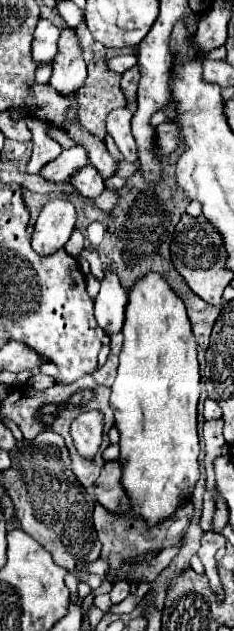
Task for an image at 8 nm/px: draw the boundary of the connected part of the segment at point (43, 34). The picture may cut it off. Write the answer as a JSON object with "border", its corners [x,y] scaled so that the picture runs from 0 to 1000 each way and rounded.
{"border":[[[167,30],[150,55],[141,55],[141,71],[132,71],[132,87],[141,87],[141,97],[158,100],[158,106],[209,103],[235,97],[235,90],[252,84],[252,74],[244,74],[252,52],[261,49],[218,33]]]}

